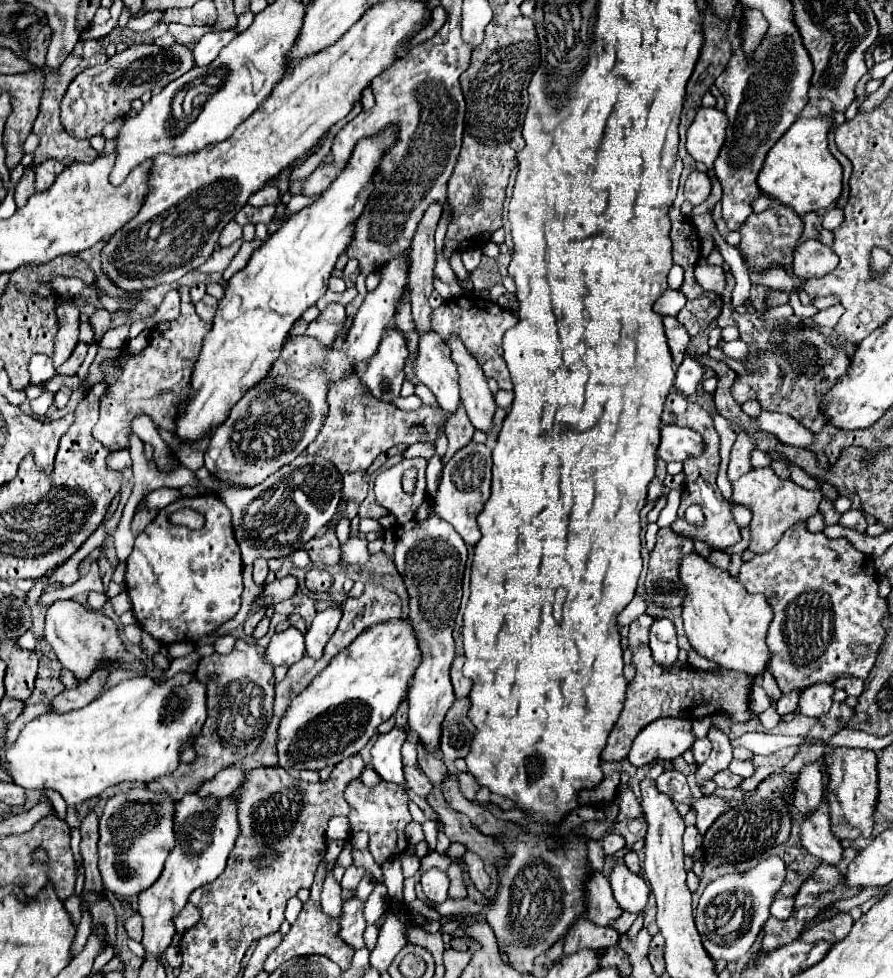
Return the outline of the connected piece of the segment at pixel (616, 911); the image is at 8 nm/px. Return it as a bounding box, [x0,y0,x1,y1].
[586,872,622,926]

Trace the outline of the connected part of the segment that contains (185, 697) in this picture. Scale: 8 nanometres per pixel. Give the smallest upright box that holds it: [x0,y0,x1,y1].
[4,674,206,828]

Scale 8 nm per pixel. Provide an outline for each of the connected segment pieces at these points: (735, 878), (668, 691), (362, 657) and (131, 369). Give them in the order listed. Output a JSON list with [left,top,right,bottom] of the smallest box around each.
[[694,855,785,962],[602,614,752,762],[278,620,420,770],[92,286,212,450]]

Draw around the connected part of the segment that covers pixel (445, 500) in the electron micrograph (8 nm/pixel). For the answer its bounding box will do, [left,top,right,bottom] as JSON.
[432,442,492,546]

